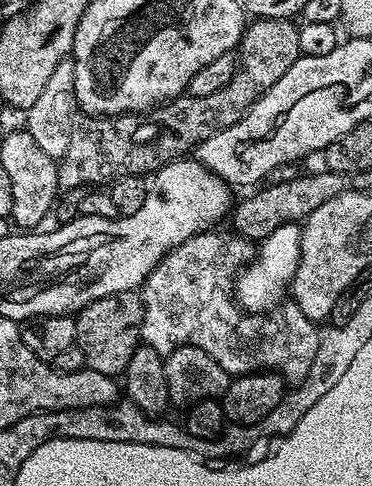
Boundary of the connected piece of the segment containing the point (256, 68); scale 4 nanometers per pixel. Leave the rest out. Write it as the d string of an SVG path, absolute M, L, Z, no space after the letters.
M264 17L261 19L254 19L247 24L246 28L242 30L242 39L236 50L236 56L238 59L238 69L232 75L232 79L224 87L220 87L218 91L215 91L212 95L204 95L203 97L192 97L189 95L183 95L174 98L172 101L165 102L160 105L154 106L149 111L143 111L140 113L122 113L119 117L99 117L97 115L78 115L75 116L72 123L72 139L68 139L68 151L60 158L60 164L58 166L58 188L65 191L68 189L81 189L83 187L106 187L111 182L120 180L122 176L143 176L153 175L158 170L164 168L170 161L177 161L185 158L187 155L193 154L197 150L200 143L204 143L204 139L208 139L212 135L216 135L220 131L224 131L228 127L232 127L238 122L242 116L248 112L254 105L255 101L262 98L262 95L270 90L272 83L276 83L276 79L280 79L284 76L284 71L288 71L288 67L292 67L292 63L296 63L296 59L303 56L300 51L300 35L298 34L299 26L293 25L293 20L284 17Z

